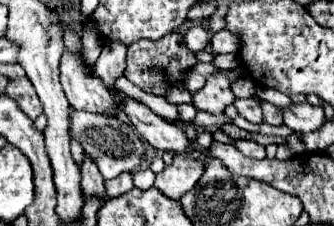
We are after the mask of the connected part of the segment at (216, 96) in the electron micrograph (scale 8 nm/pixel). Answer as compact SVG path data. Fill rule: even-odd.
M234 70L208 76L206 86L198 92L192 92L192 104L196 106L196 110L208 114L224 114L226 106L234 102L234 94L230 90L230 82L234 76L236 76Z

